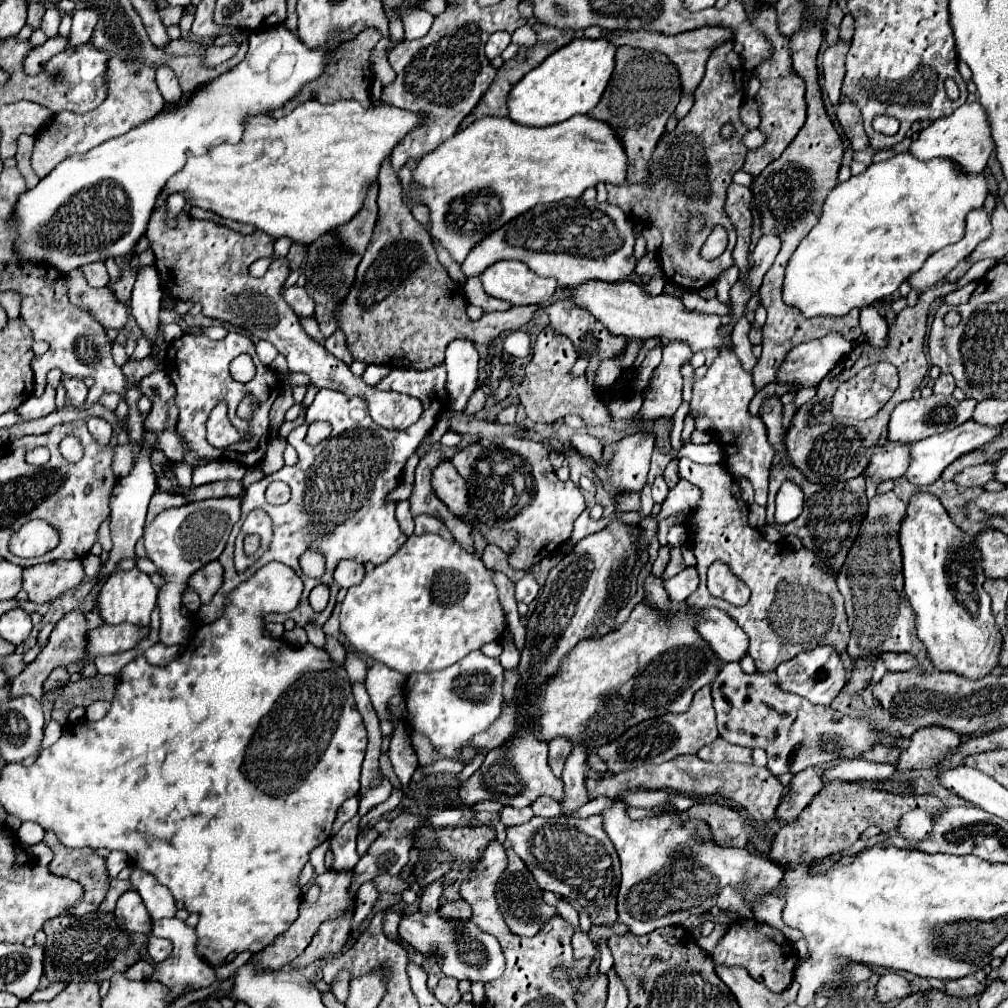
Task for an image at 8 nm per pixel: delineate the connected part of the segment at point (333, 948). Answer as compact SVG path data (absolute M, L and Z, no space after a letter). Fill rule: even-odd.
M350 909L350 913L346 913L346 917L334 917L334 919L326 919L318 933L312 937L308 949L292 961L292 967L304 967L316 959L334 955L340 951L340 947L346 943L348 933L350 933L350 921L352 921L354 909Z

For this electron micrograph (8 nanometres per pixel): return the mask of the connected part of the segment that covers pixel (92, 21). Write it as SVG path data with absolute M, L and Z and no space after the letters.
M78 9L74 11L74 25L72 25L72 33L68 37L68 47L78 47L82 43L88 43L94 25L96 25L96 11L94 9Z

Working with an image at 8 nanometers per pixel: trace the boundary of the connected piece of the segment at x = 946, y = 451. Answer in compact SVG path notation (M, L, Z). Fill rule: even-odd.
M970 419L970 421L950 429L946 433L938 433L934 437L926 437L922 441L912 443L912 463L910 463L910 469L906 471L906 479L910 483L918 485L918 487L934 483L940 477L940 473L952 461L956 461L958 457L962 457L962 455L966 455L966 453L970 453L970 451L974 451L974 449L978 449L986 443L990 443L994 437L1000 437L1004 429L1006 429L1006 423L1002 423L1002 425L982 425L982 423Z

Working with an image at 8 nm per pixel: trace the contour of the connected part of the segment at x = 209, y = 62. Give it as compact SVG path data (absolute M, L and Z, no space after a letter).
M212 45L212 47L206 49L206 53L202 57L202 63L206 63L206 67L214 69L214 67L222 65L224 61L228 61L236 53L236 49L238 49L238 45L222 45L222 47Z

